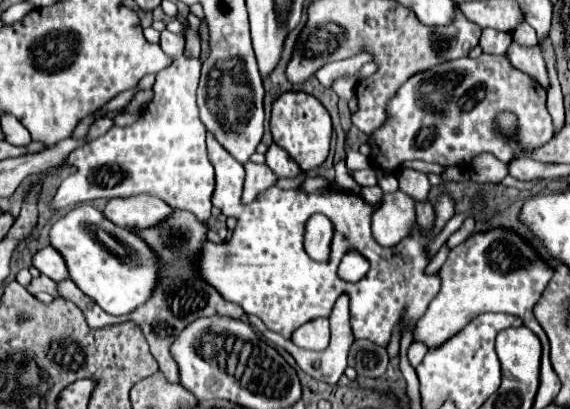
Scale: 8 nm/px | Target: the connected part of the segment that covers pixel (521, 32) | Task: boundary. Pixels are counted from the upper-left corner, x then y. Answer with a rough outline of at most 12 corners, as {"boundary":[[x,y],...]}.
{"boundary":[[522,23],[514,41],[522,47],[536,47],[536,31]]}

